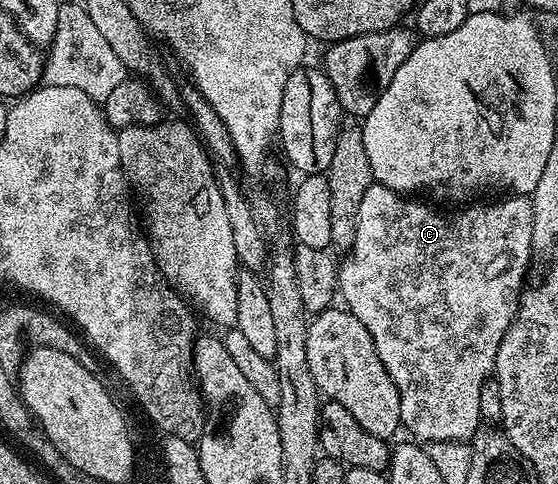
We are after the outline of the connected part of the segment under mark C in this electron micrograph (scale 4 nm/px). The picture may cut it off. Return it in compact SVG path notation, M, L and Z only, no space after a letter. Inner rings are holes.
M373 184L365 196L361 196L361 208L357 208L357 232L353 236L353 244L346 251L347 258L338 263L339 288L342 305L350 310L361 324L365 324L365 332L373 340L377 356L385 366L385 372L393 380L397 392L401 396L401 426L408 430L412 439L420 443L428 442L463 442L475 437L476 430L480 429L479 417L483 414L483 385L495 372L497 348L501 348L501 340L507 329L513 324L515 313L519 311L519 295L525 289L528 281L527 269L533 263L531 245L533 244L533 208L530 197L503 196L500 202L491 202L488 206L467 204L462 208L451 208L446 214L443 210L434 210L423 200L416 200L406 194L398 194L384 186Z

